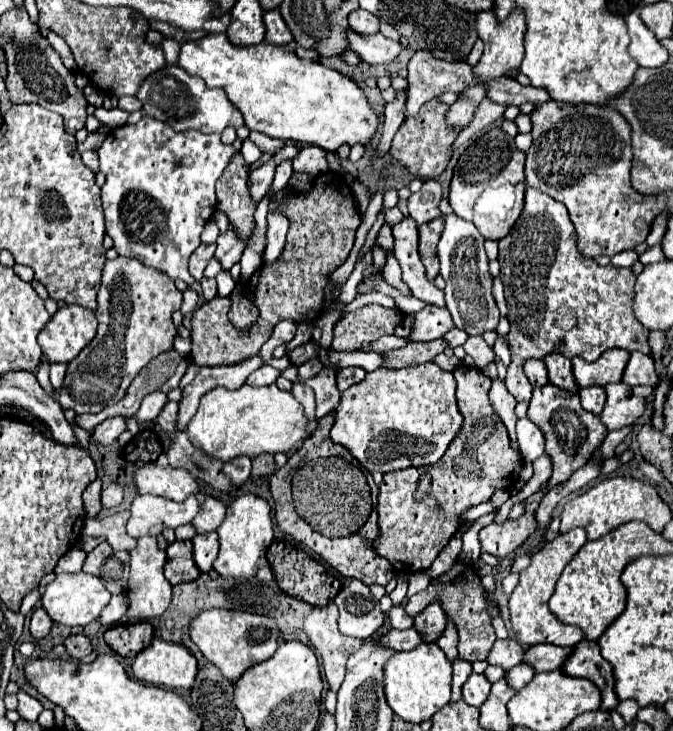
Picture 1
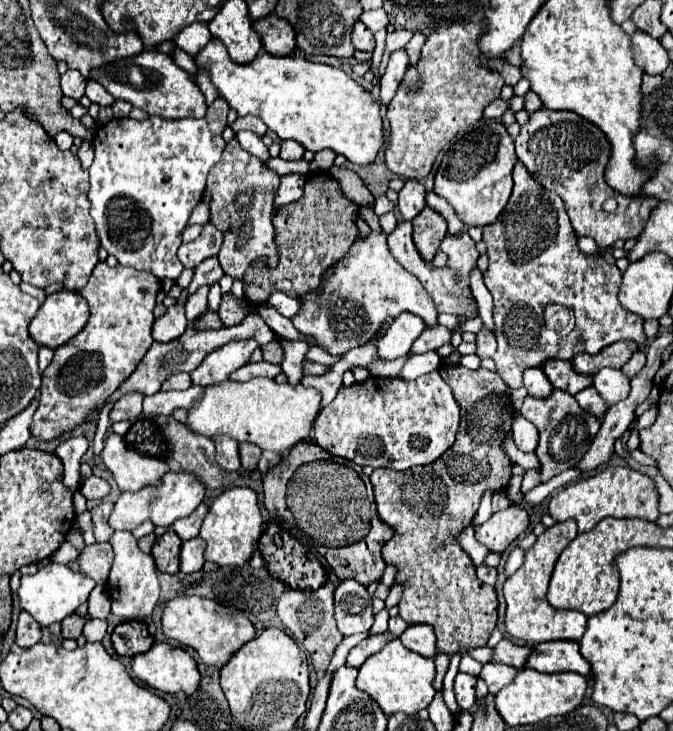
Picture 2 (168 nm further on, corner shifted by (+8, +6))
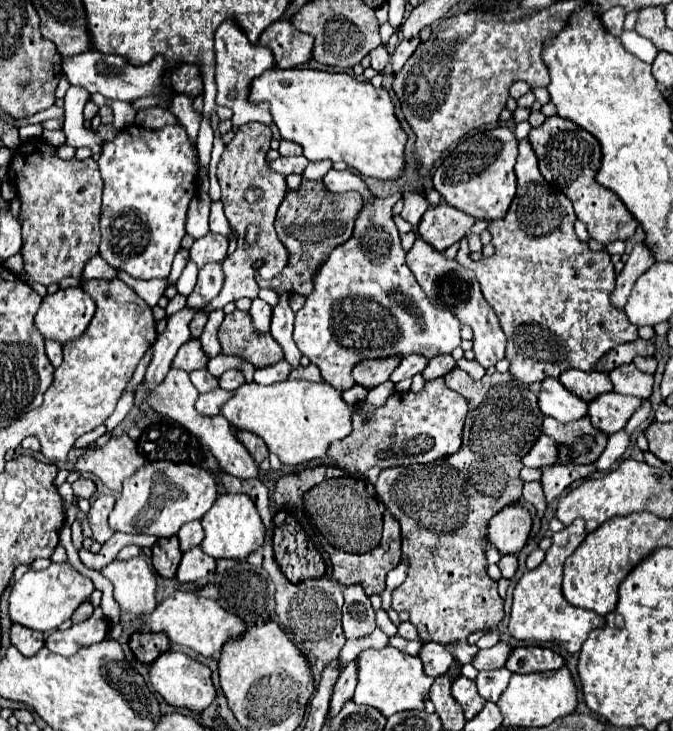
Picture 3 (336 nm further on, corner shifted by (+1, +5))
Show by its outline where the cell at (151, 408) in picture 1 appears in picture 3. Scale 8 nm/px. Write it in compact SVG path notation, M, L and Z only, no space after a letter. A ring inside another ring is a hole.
M217 387L215 391L209 391L209 393L203 393L197 397L197 403L195 403L195 409L201 413L201 415L217 415L223 407L223 403L231 397L231 391L225 391L221 387Z

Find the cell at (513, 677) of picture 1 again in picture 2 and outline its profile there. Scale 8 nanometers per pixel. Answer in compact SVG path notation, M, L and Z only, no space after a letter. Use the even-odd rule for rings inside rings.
M484 664L480 674L482 680L486 682L490 694L498 694L506 684L510 684L514 680L518 670L514 670L512 666L502 666L502 664Z

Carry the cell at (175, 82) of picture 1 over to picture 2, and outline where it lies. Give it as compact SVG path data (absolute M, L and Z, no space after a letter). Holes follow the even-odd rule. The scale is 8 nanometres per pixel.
M144 50L132 58L108 62L90 72L90 80L96 80L112 94L116 100L126 100L136 108L156 114L160 118L204 118L206 102L198 84L190 78L188 72L178 68L168 54L158 50Z

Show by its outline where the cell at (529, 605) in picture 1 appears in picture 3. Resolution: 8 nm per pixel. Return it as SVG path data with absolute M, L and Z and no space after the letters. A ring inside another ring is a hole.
M575 519L571 525L563 527L551 537L551 547L545 551L543 563L533 571L525 571L523 577L517 581L513 591L513 609L511 609L511 621L509 621L509 631L515 639L519 641L533 639L535 643L549 641L549 643L557 643L559 647L571 653L577 653L581 645L585 643L589 631L603 625L601 615L589 609L571 607L561 593L563 563L579 547L583 539L585 539L585 521Z

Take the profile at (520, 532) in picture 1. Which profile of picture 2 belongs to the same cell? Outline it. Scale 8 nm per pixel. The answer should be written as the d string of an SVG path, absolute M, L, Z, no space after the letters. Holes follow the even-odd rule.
M512 504L506 510L494 512L488 522L476 530L476 540L490 548L490 552L504 552L528 528L528 514L522 506Z

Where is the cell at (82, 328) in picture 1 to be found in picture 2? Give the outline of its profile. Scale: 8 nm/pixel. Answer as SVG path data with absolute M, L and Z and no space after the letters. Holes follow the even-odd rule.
M60 290L40 304L40 310L30 320L28 332L40 346L58 348L74 338L88 322L86 300L70 290Z

